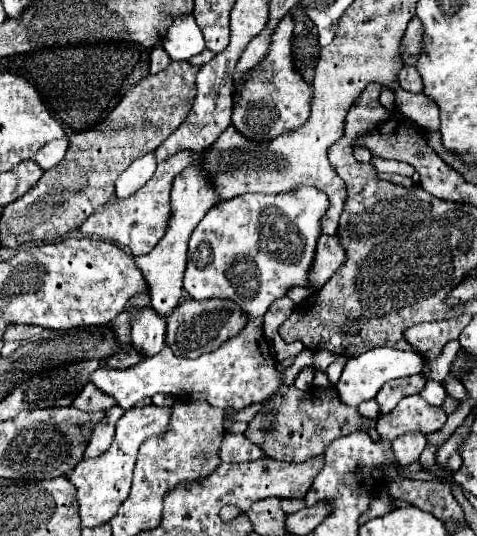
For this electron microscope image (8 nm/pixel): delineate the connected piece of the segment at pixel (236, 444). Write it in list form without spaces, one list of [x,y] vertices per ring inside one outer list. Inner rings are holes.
[[[226,435],[220,447],[220,457],[224,463],[240,463],[260,459],[264,457],[264,453],[244,435]]]

